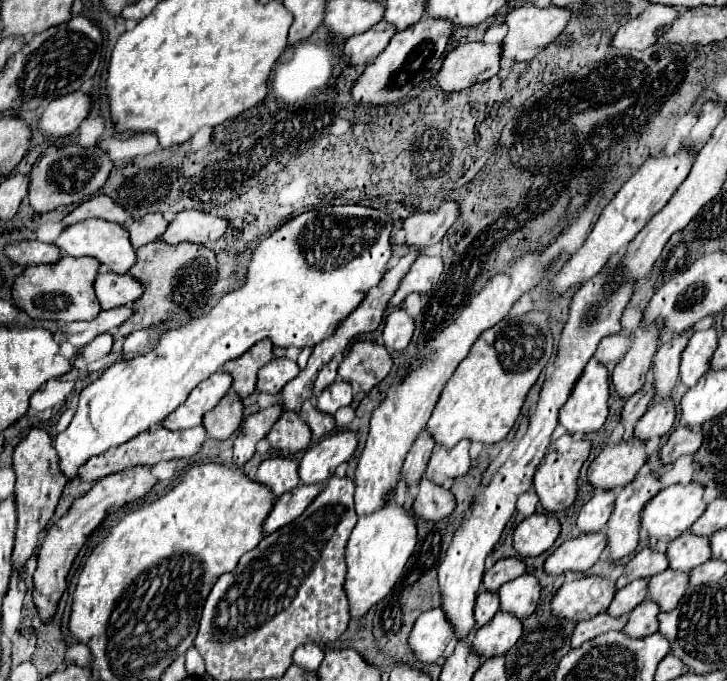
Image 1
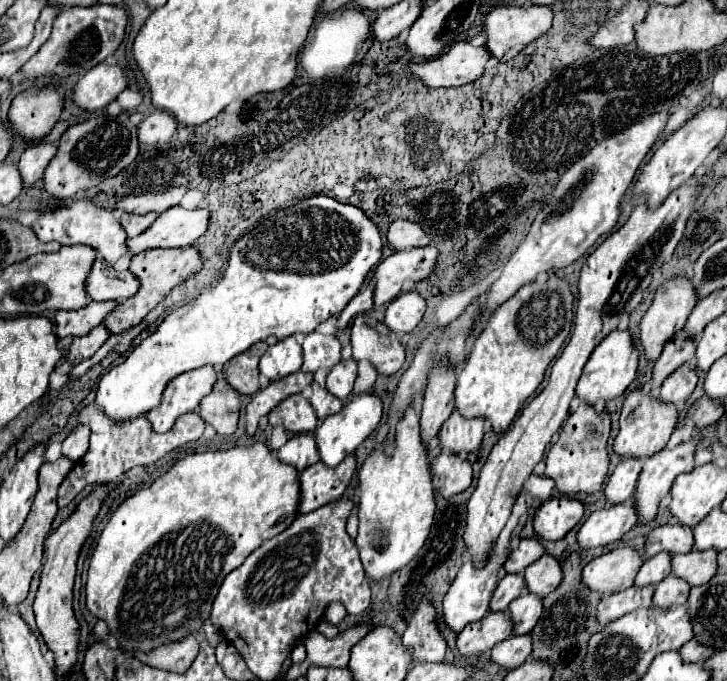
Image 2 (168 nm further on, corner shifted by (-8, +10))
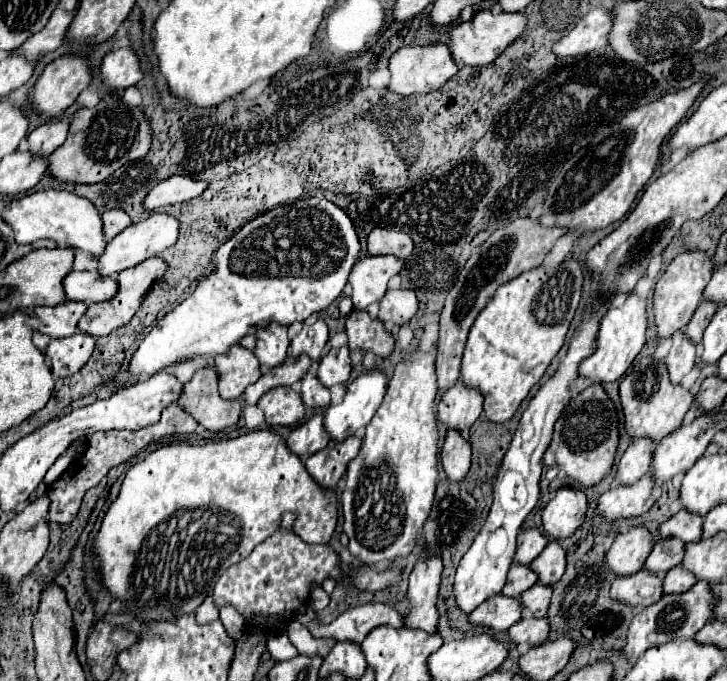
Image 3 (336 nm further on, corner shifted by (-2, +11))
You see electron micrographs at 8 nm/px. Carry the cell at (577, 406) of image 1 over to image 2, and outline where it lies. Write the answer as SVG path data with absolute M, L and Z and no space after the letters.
M614 329L610 331L604 341L592 351L588 363L584 365L582 377L576 387L576 395L584 397L590 405L604 405L608 399L614 399L626 391L626 387L634 381L638 369L638 351L634 347L632 333L628 329Z

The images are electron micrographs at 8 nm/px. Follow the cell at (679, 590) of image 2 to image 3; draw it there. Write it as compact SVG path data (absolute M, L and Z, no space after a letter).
M674 566L670 572L666 572L662 588L664 588L664 594L680 594L692 588L694 582L696 578L690 572L686 572L682 566Z

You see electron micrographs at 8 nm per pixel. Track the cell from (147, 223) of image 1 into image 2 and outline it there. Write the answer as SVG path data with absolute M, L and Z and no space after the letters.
M124 213L120 217L120 225L126 231L128 237L136 237L140 235L144 229L148 229L148 225L152 225L152 221L156 219L156 213L146 213L146 215L132 215L132 213Z

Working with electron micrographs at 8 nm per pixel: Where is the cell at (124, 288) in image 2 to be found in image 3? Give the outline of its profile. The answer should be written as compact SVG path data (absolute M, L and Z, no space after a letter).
M70 272L64 278L64 292L74 302L102 302L110 298L82 298L82 296L116 296L118 280L112 276L98 276L98 272Z

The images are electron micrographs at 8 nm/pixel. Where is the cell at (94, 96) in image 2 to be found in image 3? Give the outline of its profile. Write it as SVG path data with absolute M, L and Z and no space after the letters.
M120 48L108 52L102 58L98 68L98 76L106 90L124 90L136 86L142 78L142 70L138 66L138 58L130 48Z

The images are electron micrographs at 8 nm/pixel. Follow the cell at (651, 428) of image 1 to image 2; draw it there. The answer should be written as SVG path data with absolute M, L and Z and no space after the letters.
M682 365L674 373L670 373L670 377L666 377L666 381L662 383L660 399L678 405L682 399L690 397L690 393L694 391L696 383L698 383L696 369L692 369L688 365Z

